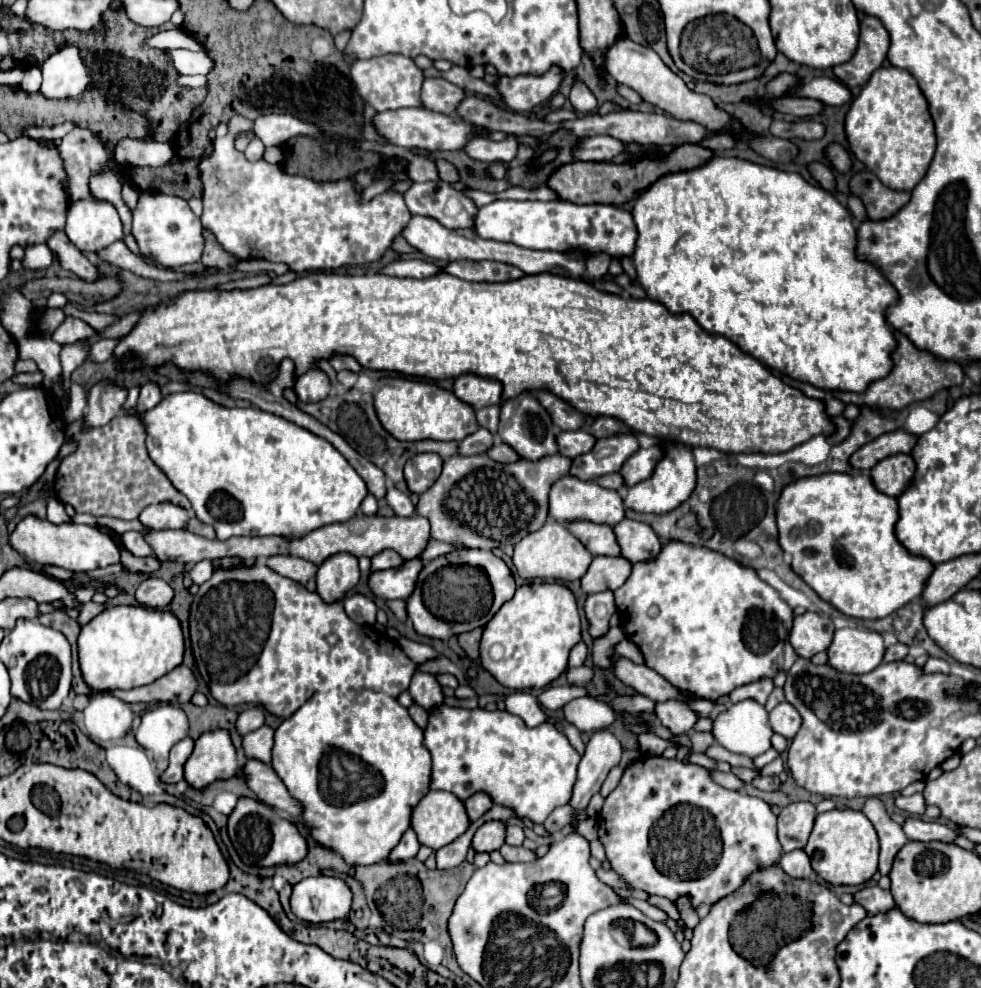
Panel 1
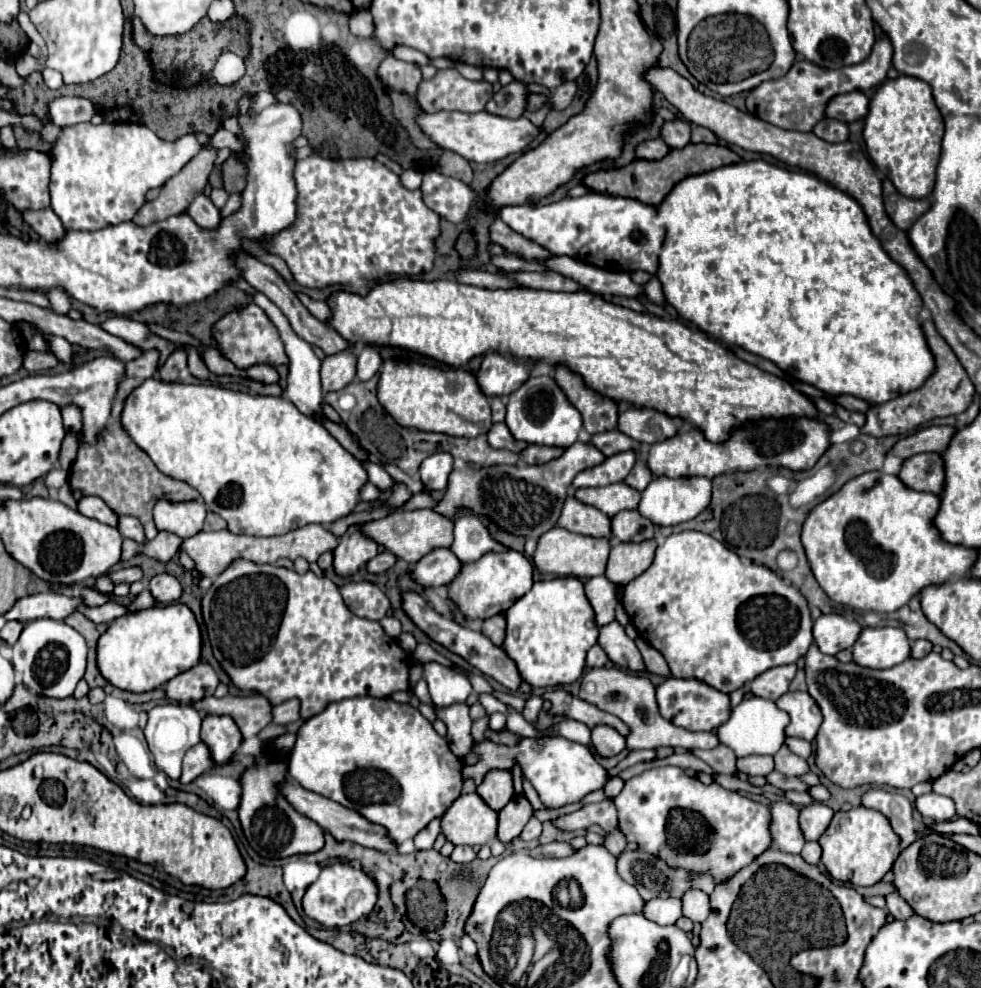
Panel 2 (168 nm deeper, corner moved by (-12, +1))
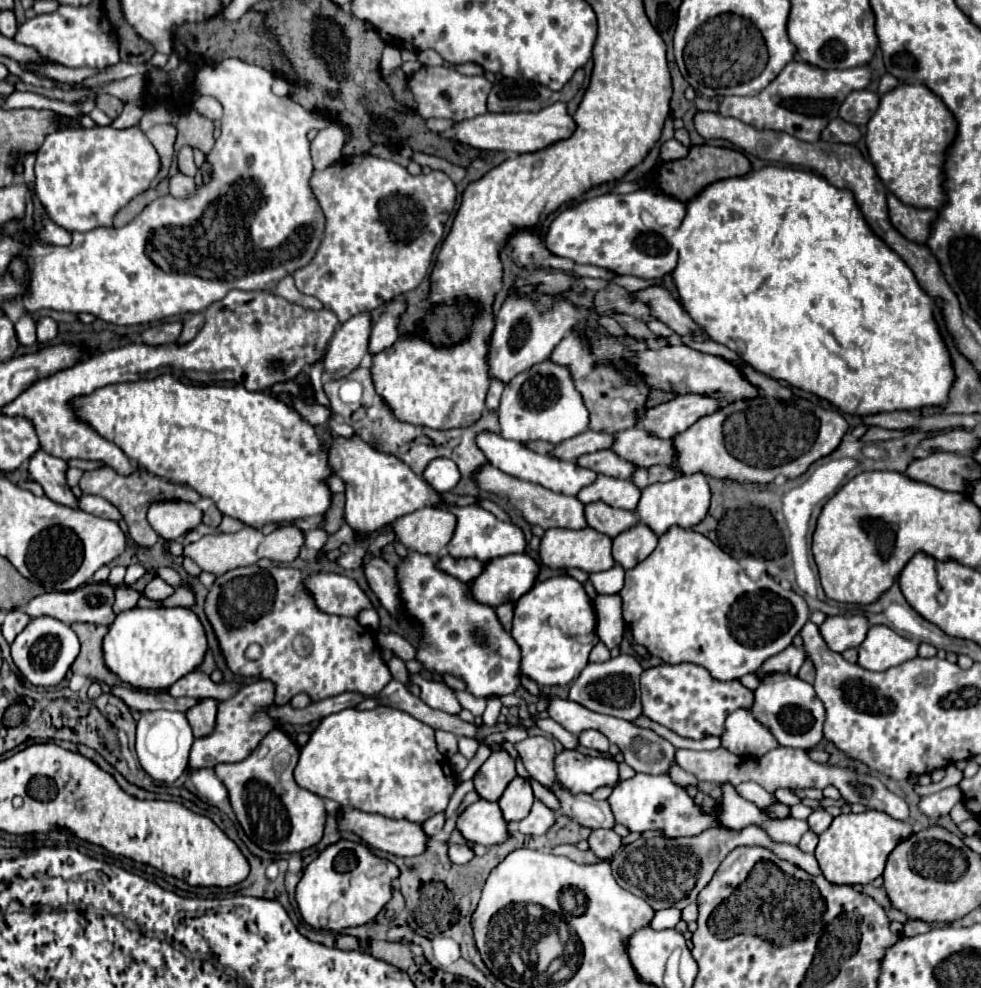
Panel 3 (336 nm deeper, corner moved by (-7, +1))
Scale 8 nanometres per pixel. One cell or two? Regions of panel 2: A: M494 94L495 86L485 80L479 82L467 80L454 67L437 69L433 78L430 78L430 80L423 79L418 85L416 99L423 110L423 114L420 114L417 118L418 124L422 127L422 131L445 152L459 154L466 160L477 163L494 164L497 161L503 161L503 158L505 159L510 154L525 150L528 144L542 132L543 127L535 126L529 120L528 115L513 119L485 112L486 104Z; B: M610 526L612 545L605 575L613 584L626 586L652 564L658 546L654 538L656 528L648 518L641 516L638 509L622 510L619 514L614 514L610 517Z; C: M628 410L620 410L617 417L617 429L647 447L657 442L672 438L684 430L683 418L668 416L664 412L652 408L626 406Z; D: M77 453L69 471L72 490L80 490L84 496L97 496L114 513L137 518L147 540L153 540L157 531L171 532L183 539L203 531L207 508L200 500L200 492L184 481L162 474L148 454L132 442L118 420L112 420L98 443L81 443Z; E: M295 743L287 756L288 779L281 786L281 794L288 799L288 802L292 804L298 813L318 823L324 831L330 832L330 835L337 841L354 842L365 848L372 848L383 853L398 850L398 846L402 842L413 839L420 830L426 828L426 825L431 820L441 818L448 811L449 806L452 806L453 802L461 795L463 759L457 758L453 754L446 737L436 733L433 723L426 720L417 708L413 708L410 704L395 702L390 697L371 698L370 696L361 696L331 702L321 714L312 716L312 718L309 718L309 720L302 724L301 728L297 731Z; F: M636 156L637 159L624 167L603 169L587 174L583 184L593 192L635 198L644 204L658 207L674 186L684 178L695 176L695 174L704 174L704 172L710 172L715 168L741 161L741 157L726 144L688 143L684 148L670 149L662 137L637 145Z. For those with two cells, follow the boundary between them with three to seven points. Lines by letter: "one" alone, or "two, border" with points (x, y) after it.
A: two, border (484, 110), (481, 109), (475, 112), (457, 110), (440, 110), (433, 113), (423, 112)
B: two, border (653, 537), (641, 541), (612, 542)
C: one
D: two, border (199, 499), (188, 501), (160, 499), (152, 509), (152, 519), (157, 530)
E: two, border (288, 778), (305, 789), (355, 809), (369, 821), (379, 823), (397, 846)
F: two, border (670, 149), (666, 155), (659, 159), (637, 159)

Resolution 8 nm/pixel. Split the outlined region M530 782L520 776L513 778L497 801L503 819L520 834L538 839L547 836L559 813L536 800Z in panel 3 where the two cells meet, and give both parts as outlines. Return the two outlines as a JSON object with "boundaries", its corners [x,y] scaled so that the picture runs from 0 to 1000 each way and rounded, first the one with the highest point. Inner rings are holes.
{"boundaries":[[[[530,785],[523,787],[511,808],[507,811],[513,829],[519,836],[525,836],[536,828],[546,810],[541,800],[540,791]]],[[[545,810],[539,825],[533,828],[531,832],[526,833],[525,837],[530,844],[548,849],[558,846],[569,825],[570,823],[561,820],[551,811]]]]}

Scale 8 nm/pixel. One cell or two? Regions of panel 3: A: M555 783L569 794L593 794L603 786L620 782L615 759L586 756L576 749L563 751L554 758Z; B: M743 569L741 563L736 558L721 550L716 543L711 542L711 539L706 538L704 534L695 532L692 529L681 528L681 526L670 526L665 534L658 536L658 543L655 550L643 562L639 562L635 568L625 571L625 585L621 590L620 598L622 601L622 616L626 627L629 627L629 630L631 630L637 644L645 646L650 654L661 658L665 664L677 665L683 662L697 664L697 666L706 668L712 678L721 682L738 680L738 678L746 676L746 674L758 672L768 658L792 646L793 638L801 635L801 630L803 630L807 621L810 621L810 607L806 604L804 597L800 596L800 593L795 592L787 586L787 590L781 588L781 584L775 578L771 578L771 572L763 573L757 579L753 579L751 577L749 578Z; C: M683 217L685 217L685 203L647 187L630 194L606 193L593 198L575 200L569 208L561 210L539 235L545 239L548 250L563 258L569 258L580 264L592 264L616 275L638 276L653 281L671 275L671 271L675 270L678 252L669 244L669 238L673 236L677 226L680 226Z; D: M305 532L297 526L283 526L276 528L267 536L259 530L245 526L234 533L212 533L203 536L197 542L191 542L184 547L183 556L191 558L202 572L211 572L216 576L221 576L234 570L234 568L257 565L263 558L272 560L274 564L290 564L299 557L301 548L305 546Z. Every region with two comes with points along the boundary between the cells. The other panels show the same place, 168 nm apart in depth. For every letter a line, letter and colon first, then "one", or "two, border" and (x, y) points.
A: one
B: one
C: one
D: one

